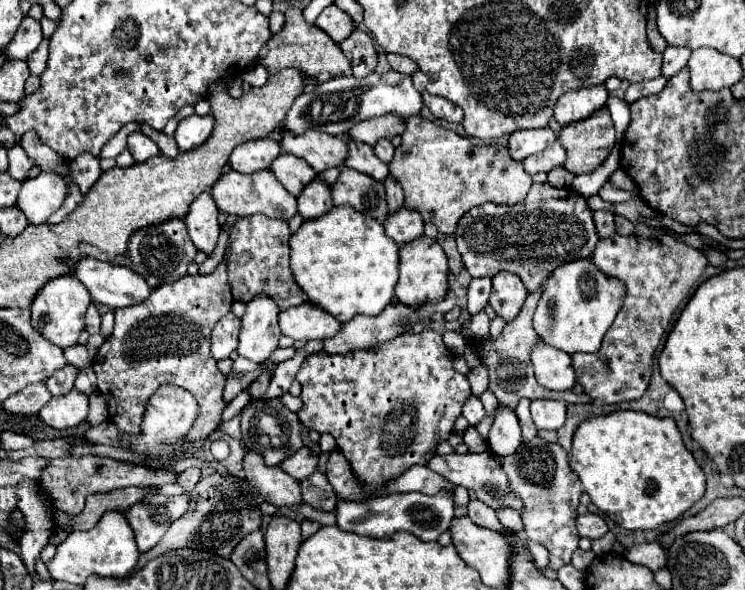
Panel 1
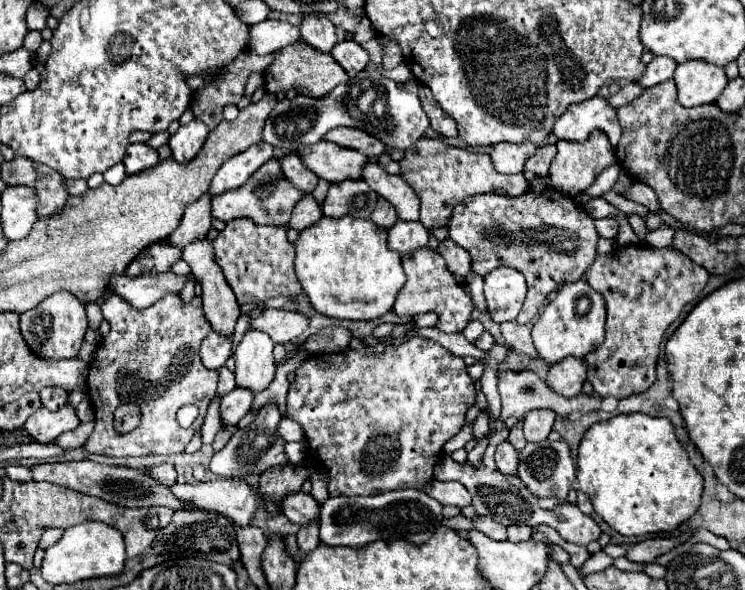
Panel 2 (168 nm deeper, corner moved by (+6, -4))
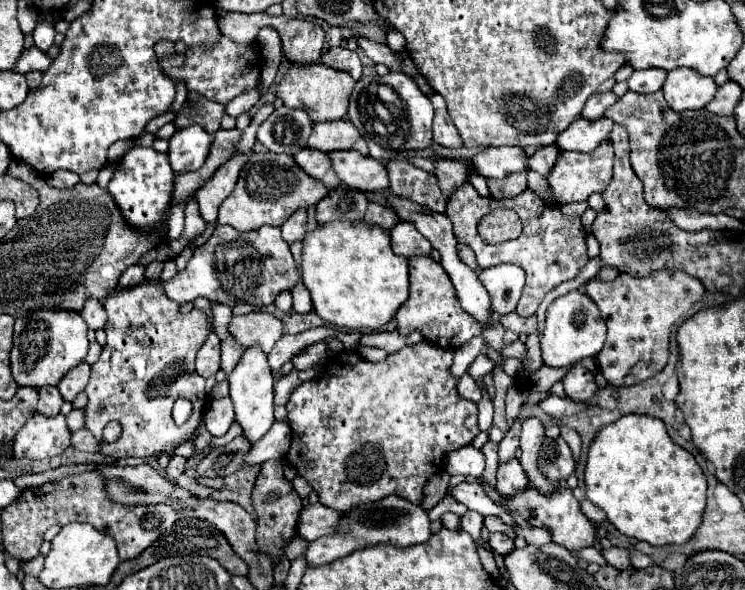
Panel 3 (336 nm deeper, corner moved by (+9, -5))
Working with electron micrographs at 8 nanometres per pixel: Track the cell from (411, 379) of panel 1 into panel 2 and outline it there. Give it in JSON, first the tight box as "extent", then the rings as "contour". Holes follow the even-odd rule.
{"extent":[287,337,475,495],"contour":[[[413,337],[401,345],[387,345],[385,353],[377,355],[377,353],[367,353],[363,349],[353,349],[347,347],[343,353],[331,353],[331,355],[311,355],[307,357],[295,371],[295,383],[289,387],[289,395],[287,395],[287,415],[297,421],[303,429],[305,429],[305,437],[307,437],[307,445],[311,447],[313,457],[317,457],[329,473],[329,493],[331,495],[377,495],[377,493],[385,493],[385,491],[393,491],[393,489],[407,489],[407,487],[415,487],[419,489],[421,483],[429,481],[433,477],[433,467],[437,463],[437,455],[441,459],[441,449],[443,445],[455,437],[465,421],[465,413],[467,409],[475,403],[475,387],[473,381],[469,379],[467,371],[465,371],[465,363],[461,357],[449,353],[447,349],[443,349],[439,343],[431,341],[431,339],[419,339]]]}

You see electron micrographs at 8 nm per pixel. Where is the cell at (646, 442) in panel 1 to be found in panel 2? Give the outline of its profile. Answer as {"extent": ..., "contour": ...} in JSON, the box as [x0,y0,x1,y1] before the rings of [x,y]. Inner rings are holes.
{"extent":[577,413,703,537],"contour":[[[643,413],[619,415],[585,431],[577,451],[577,483],[577,489],[591,499],[595,513],[603,517],[611,529],[627,537],[673,531],[697,511],[703,491],[703,477],[691,465],[687,451],[679,445],[671,421],[663,417],[647,417]]]}

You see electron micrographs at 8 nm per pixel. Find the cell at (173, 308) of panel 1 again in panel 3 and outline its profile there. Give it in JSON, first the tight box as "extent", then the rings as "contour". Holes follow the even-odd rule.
{"extent":[84,282,208,458],"contour":[[[142,282],[134,288],[120,288],[110,294],[104,302],[108,312],[108,344],[102,350],[100,360],[92,366],[92,378],[86,388],[88,404],[84,406],[84,426],[96,436],[102,438],[102,430],[108,422],[118,420],[122,424],[122,436],[112,444],[102,444],[102,454],[112,458],[148,458],[164,448],[174,448],[182,444],[184,436],[190,434],[200,422],[200,410],[204,406],[204,384],[206,378],[196,374],[194,358],[200,344],[208,338],[206,314],[202,310],[192,310],[188,314],[180,312],[178,302],[170,300],[160,282]],[[178,398],[188,398],[192,402],[192,414],[188,422],[180,428],[172,420],[172,406]]]}

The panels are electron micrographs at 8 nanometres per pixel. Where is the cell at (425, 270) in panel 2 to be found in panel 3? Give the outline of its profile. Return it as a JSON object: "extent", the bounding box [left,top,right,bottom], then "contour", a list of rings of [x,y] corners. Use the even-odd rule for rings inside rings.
{"extent":[396,256,482,350],"contour":[[[430,256],[410,258],[410,300],[406,300],[406,304],[398,310],[396,322],[400,334],[410,334],[418,330],[424,336],[424,340],[444,350],[458,350],[468,340],[482,334],[478,322],[470,314],[462,312],[450,276],[442,268],[442,264],[432,260]]]}

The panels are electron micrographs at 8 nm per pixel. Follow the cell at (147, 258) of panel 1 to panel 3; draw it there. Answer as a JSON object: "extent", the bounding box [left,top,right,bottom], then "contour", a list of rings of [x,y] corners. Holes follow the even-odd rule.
{"extent":[118,264,144,288],"contour":[[[134,264],[134,266],[130,266],[130,268],[126,268],[122,272],[122,276],[118,280],[118,286],[120,288],[132,288],[136,284],[142,284],[142,280],[144,280],[144,268]]]}

